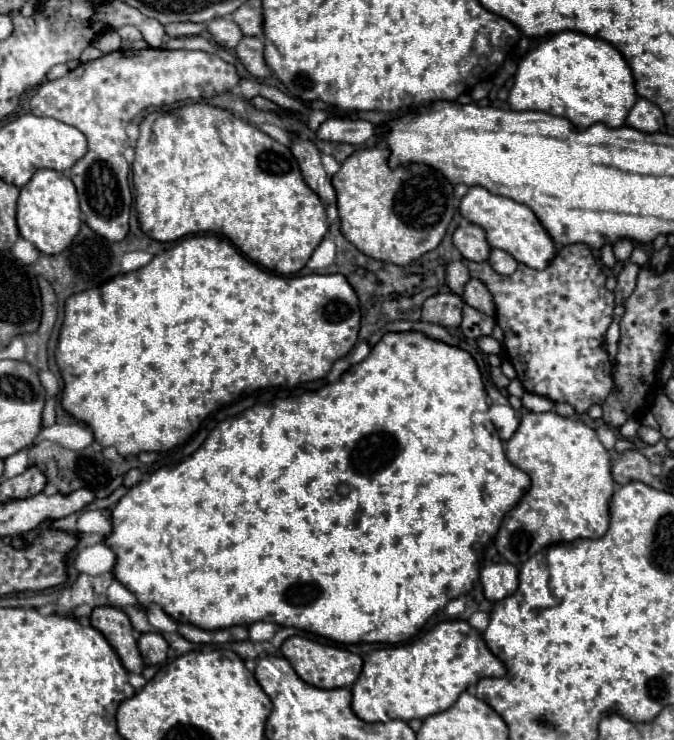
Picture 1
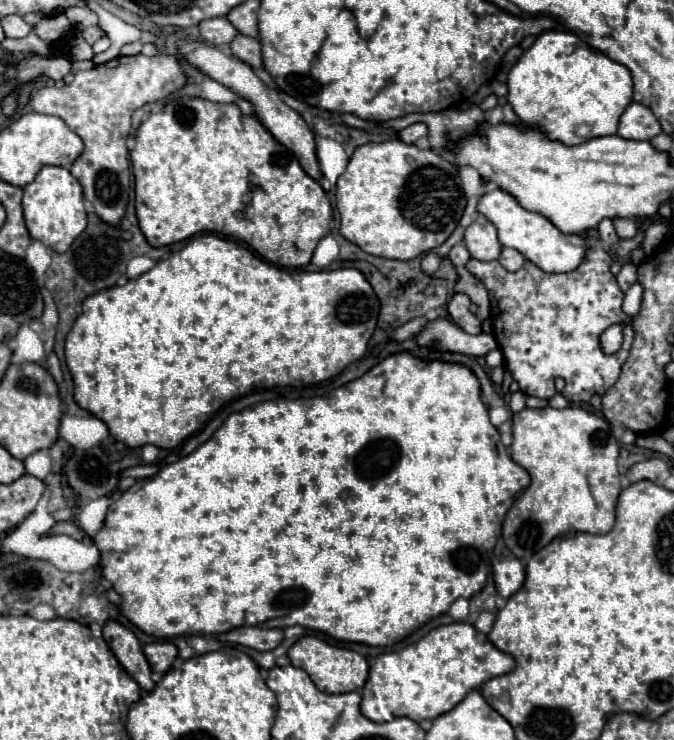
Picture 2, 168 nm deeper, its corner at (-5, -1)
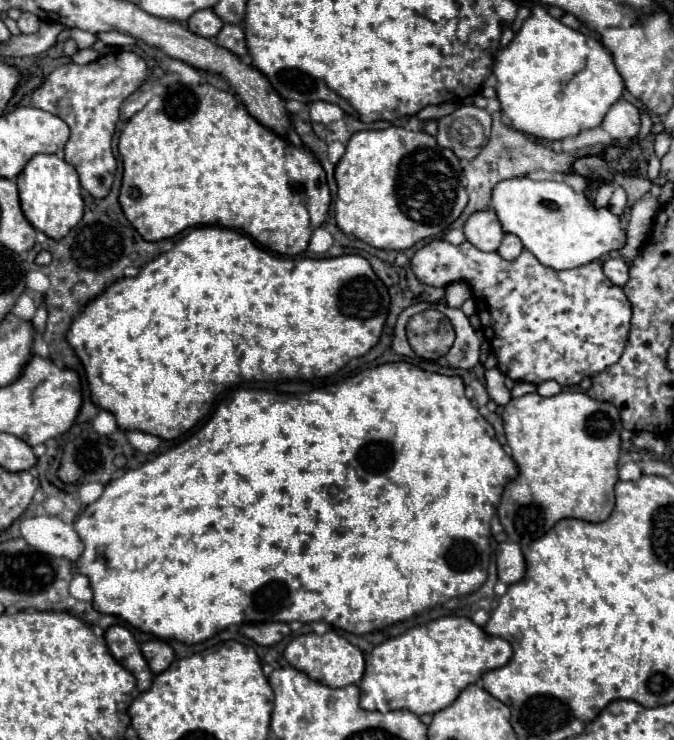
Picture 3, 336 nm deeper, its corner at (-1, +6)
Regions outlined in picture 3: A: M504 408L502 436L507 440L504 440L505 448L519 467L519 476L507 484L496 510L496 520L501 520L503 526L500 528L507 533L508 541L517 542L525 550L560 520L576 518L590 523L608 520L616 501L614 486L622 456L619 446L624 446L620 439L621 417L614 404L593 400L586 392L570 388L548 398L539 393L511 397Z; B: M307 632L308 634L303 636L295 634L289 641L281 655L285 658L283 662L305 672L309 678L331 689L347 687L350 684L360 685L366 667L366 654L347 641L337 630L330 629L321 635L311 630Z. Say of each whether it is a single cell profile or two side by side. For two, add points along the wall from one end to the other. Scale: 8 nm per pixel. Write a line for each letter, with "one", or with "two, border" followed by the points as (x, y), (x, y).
A: one
B: one

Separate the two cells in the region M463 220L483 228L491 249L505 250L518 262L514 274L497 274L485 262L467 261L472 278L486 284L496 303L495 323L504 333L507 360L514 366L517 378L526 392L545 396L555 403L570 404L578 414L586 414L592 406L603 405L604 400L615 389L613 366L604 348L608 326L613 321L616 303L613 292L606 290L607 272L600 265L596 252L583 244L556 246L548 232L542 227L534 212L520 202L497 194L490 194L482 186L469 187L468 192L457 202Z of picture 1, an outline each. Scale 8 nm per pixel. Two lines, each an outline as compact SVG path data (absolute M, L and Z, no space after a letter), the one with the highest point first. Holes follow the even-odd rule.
M482 186L469 187L468 192L457 202L458 212L463 220L483 228L491 249L505 250L518 263L530 268L543 270L557 253L558 246L552 241L548 232L542 227L534 212L520 202L497 194L490 194Z
M583 244L558 246L557 253L543 270L519 263L514 274L497 274L485 262L466 262L470 276L486 284L496 303L495 323L504 333L507 360L514 366L517 378L526 392L545 396L555 403L570 404L578 414L586 414L592 406L603 405L615 389L613 366L604 348L608 326L613 321L616 303L613 292L606 290L607 272L596 252Z

